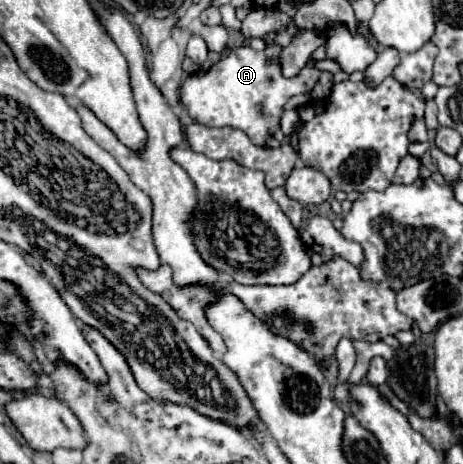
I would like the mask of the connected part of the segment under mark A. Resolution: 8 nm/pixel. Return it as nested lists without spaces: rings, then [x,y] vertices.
[[[247,45],[237,47],[229,57],[215,63],[209,71],[197,71],[189,75],[181,85],[181,103],[185,105],[189,117],[195,123],[201,123],[205,127],[235,127],[249,135],[249,139],[259,145],[267,147],[267,137],[273,135],[279,129],[279,121],[283,115],[283,105],[299,93],[309,93],[319,75],[321,69],[315,67],[315,59],[309,59],[305,67],[295,77],[283,77],[281,65],[273,63],[267,65],[267,59],[279,57],[283,47],[269,47],[263,51],[253,51]]]

